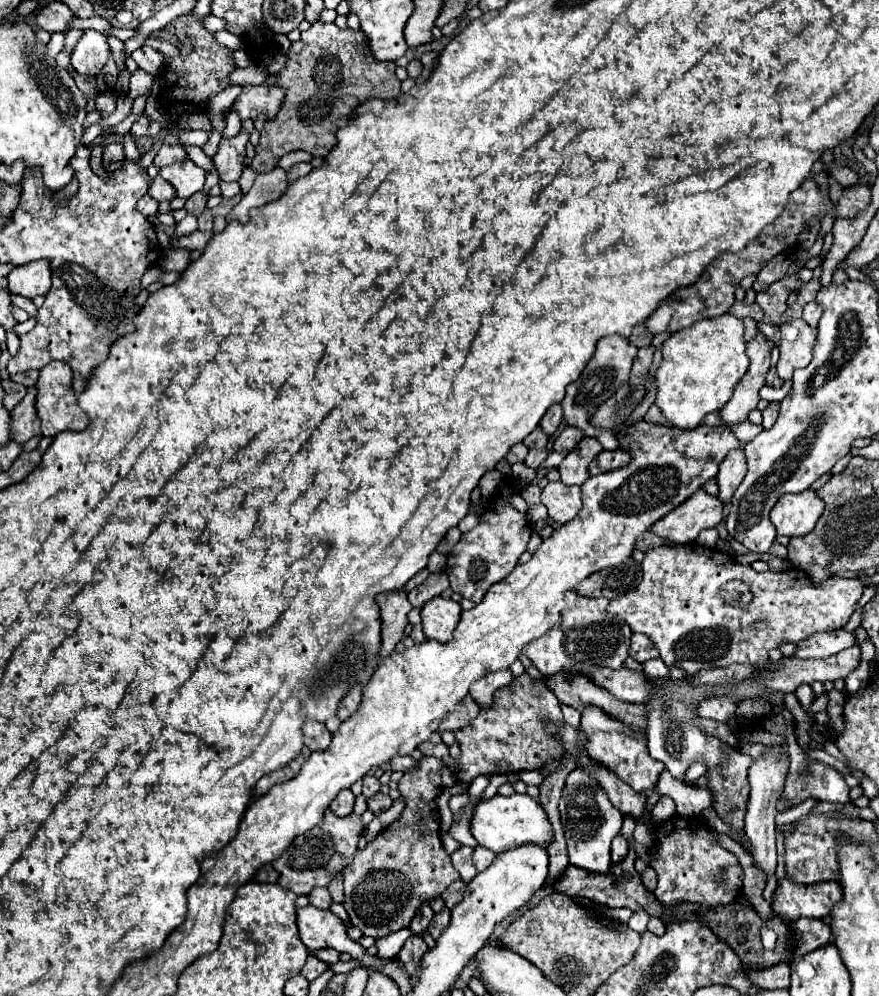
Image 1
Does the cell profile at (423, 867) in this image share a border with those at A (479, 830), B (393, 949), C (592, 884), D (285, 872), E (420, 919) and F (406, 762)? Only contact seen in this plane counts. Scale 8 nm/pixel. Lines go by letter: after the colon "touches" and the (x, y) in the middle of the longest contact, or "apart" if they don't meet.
A: apart
B: touches (393, 932)
C: apart
D: touches (350, 862)
E: touches (416, 912)
F: touches (412, 768)

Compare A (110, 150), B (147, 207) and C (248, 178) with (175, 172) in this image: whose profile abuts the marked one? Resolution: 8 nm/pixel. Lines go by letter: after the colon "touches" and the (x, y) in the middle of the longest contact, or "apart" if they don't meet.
A: apart
B: apart
C: apart

